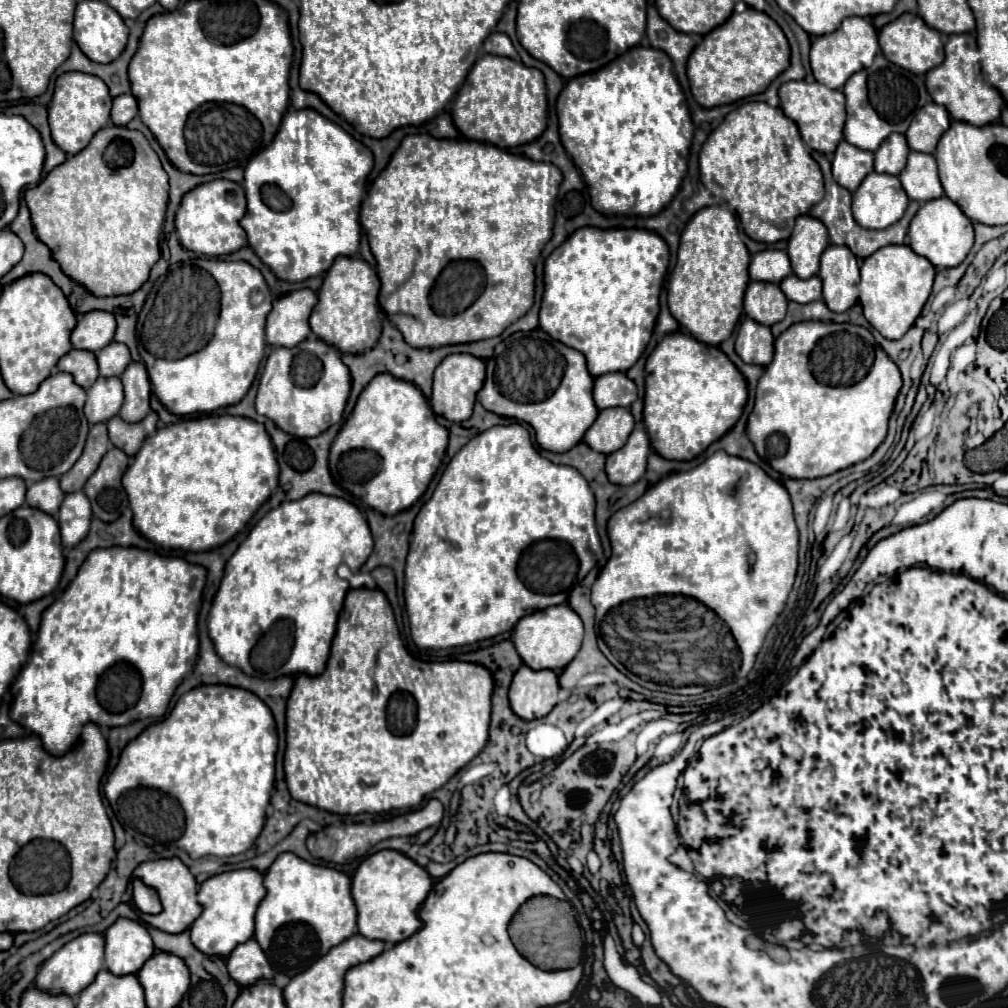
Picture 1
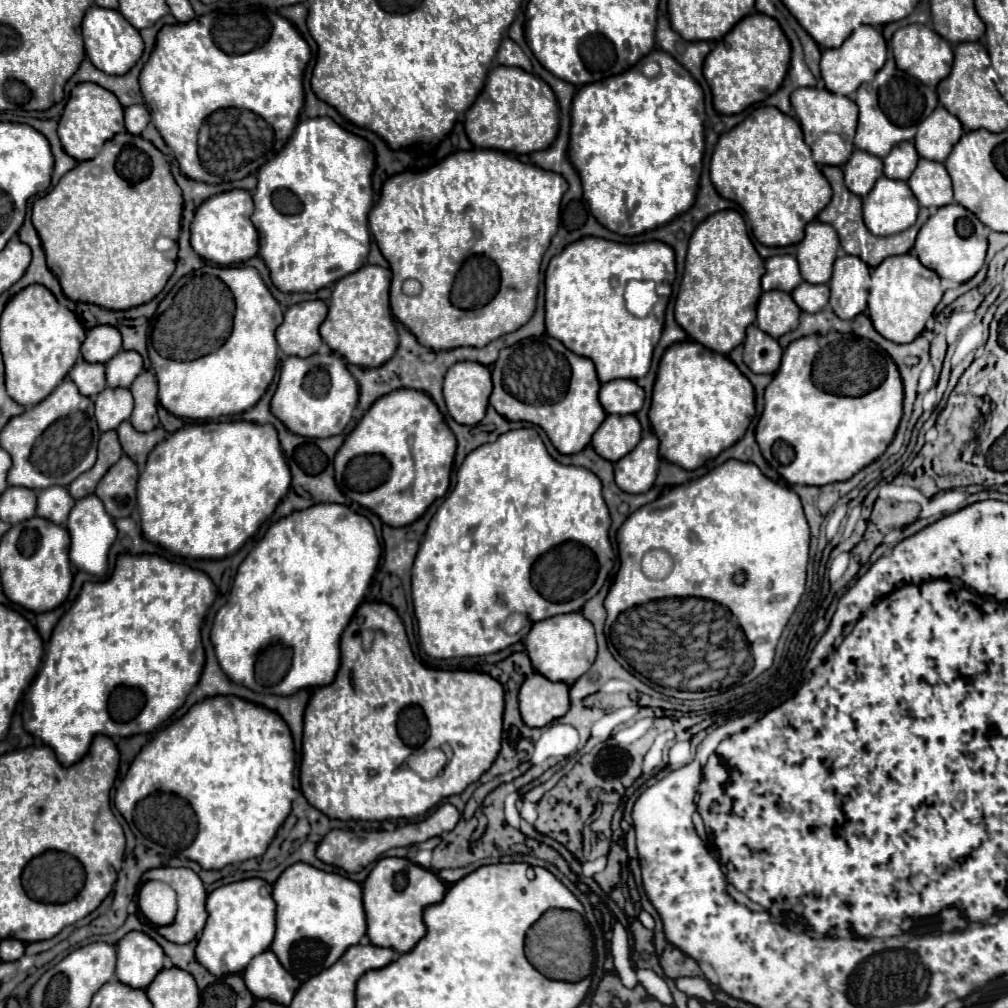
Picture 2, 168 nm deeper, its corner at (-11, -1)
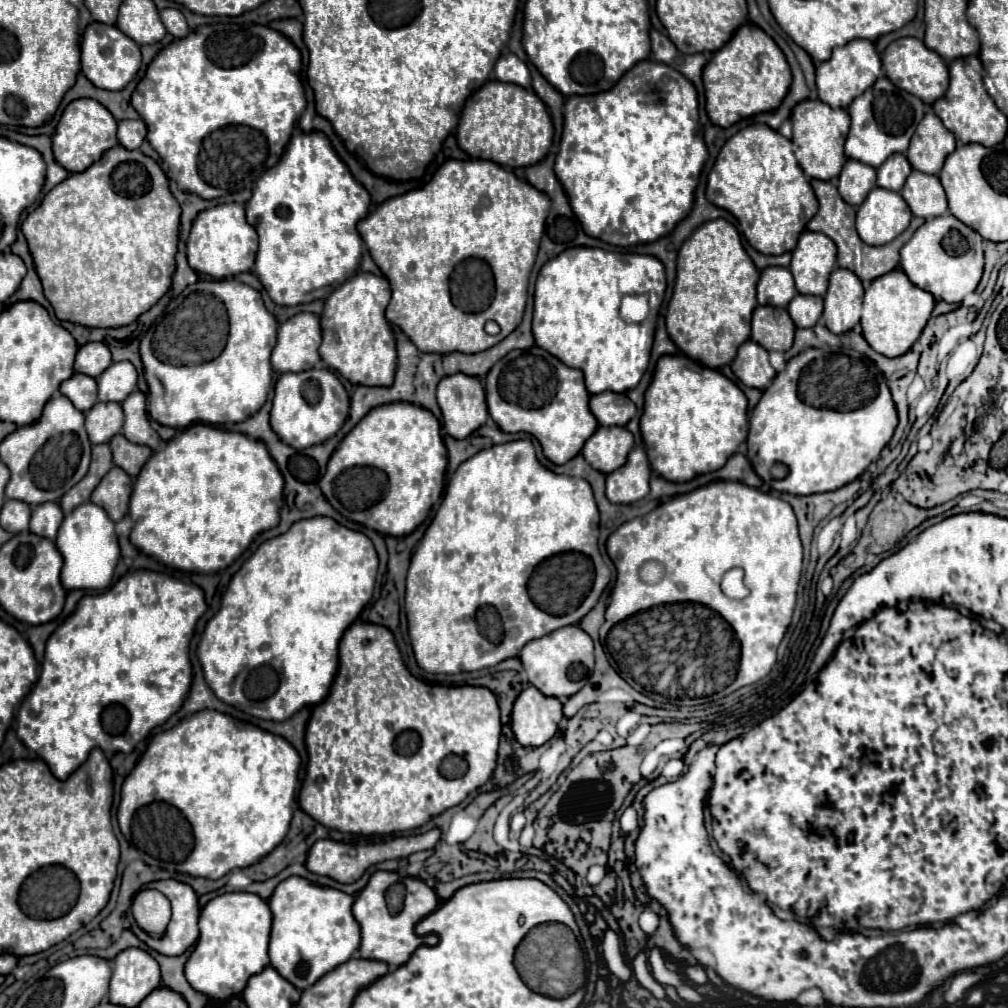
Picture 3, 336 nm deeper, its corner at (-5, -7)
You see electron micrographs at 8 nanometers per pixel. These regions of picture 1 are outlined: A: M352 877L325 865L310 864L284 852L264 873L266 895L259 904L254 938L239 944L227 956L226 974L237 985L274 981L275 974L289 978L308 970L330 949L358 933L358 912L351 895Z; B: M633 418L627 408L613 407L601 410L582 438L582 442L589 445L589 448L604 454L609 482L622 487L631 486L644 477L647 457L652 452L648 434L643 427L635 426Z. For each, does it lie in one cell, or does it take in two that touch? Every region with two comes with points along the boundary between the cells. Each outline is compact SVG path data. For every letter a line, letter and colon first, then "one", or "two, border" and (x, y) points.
A: two, border (253, 939), (265, 956), (275, 973)
B: two, border (635, 426), (622, 446), (605, 456)

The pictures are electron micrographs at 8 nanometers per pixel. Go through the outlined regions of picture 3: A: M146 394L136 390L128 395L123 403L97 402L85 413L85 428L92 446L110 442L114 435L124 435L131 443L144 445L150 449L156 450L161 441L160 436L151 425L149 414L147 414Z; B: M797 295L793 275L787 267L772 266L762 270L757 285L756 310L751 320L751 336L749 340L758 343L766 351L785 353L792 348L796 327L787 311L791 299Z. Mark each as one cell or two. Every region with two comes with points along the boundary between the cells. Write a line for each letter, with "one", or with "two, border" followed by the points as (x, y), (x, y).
A: two, border (121, 403), (124, 416), (120, 429), (121, 433)
B: two, border (759, 306), (770, 304), (786, 308)

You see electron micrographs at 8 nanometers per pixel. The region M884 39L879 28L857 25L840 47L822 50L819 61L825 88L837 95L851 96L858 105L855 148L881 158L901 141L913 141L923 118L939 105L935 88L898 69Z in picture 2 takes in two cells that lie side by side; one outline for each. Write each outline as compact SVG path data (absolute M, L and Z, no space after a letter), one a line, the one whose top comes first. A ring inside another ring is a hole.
M857 25L840 47L822 50L819 69L825 88L837 95L852 97L860 85L872 81L890 55L890 47L884 39L879 28L872 25Z
M888 55L884 66L878 70L872 81L858 87L852 98L859 110L855 148L881 158L886 157L892 147L901 141L913 141L923 118L928 117L939 105L935 88L924 85L911 77L911 74L898 69L892 55Z

